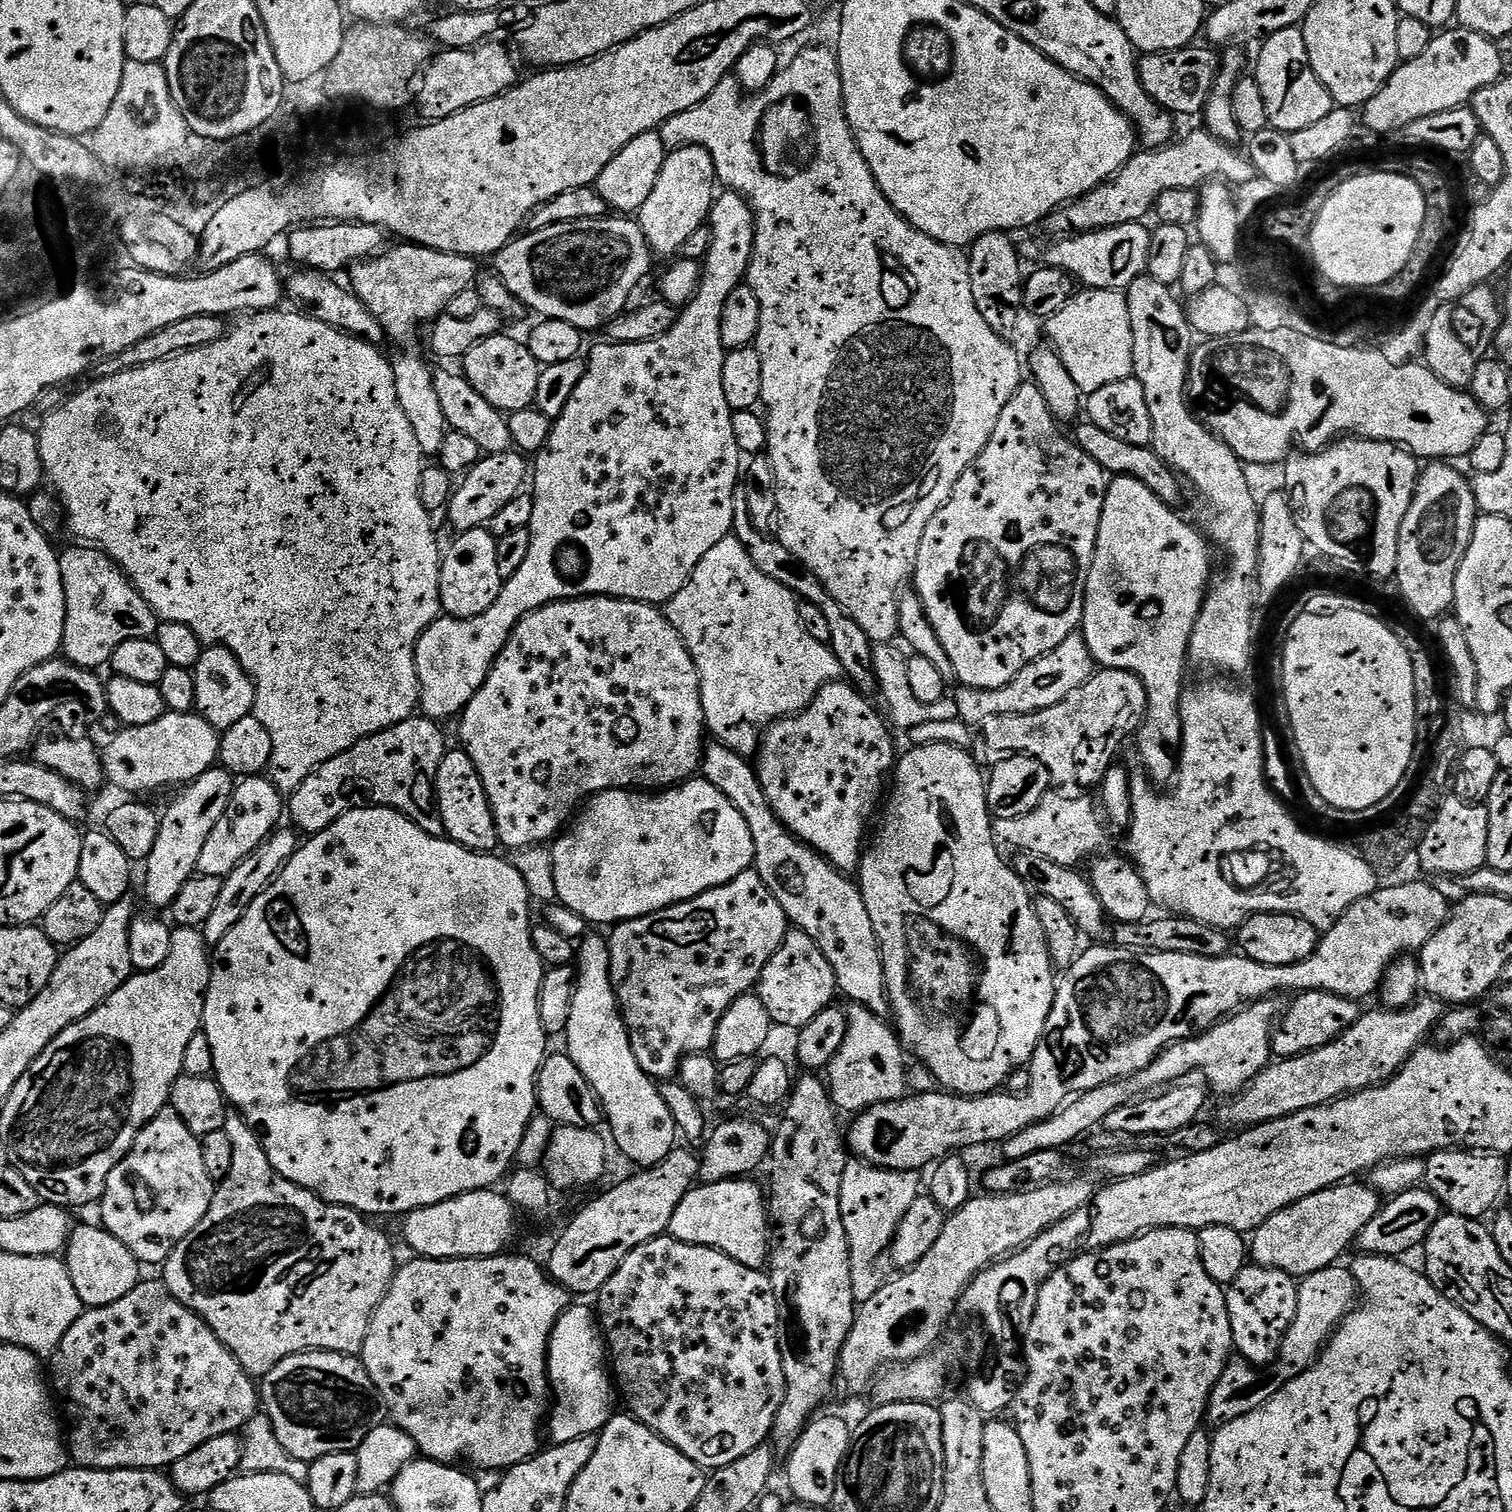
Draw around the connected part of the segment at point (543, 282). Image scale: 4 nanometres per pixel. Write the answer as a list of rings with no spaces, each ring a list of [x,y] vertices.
[[[601,218],[599,220],[575,220],[546,226],[537,232],[525,231],[496,253],[495,275],[524,303],[525,309],[537,312],[546,320],[570,322],[570,326],[591,334],[595,328],[603,329],[615,316],[629,307],[632,291],[643,282],[652,268],[654,253],[644,237],[639,223],[632,218]]]

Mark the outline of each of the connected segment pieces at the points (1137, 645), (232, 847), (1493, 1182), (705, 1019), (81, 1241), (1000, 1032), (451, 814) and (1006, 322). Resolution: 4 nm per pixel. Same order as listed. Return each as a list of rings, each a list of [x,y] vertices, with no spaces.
[[[1129,476],[1115,477],[1108,485],[1108,493],[1104,499],[1102,506],[1102,518],[1098,526],[1098,538],[1096,539],[1096,549],[1094,550],[1094,558],[1092,565],[1088,571],[1086,578],[1086,590],[1084,591],[1084,618],[1082,621],[1082,635],[1086,646],[1090,650],[1093,661],[1100,668],[1117,668],[1118,670],[1130,670],[1132,674],[1138,678],[1142,678],[1142,682],[1146,686],[1146,694],[1148,695],[1148,713],[1144,716],[1144,722],[1140,726],[1140,731],[1135,733],[1136,752],[1140,755],[1140,764],[1153,785],[1164,786],[1175,777],[1178,771],[1178,749],[1180,747],[1180,739],[1184,737],[1184,727],[1182,726],[1182,718],[1180,717],[1180,698],[1184,695],[1186,681],[1184,681],[1184,667],[1189,667],[1188,658],[1188,640],[1192,636],[1194,630],[1194,622],[1200,613],[1200,607],[1204,601],[1204,597],[1210,587],[1210,581],[1213,579],[1212,572],[1212,552],[1209,541],[1206,539],[1203,531],[1199,527],[1187,524],[1182,517],[1176,513],[1169,505],[1164,504],[1150,490],[1146,490],[1146,486],[1142,486],[1142,482],[1138,482]]]
[[[267,775],[243,777],[233,787],[230,803],[226,805],[226,814],[218,818],[210,838],[202,845],[202,854],[198,858],[197,873],[201,876],[229,876],[247,856],[254,854],[267,836],[281,827],[280,819],[286,816],[286,800],[273,786]]]
[[[1447,1148],[1424,1160],[1423,1187],[1435,1194],[1441,1209],[1454,1216],[1480,1220],[1500,1200],[1508,1184],[1508,1164],[1499,1152],[1473,1152],[1466,1148]]]
[[[749,870],[738,874],[738,878],[734,878],[730,883],[723,884],[717,888],[712,888],[708,892],[704,892],[701,896],[695,896],[692,900],[683,900],[681,904],[672,904],[669,908],[663,908],[657,912],[651,912],[648,916],[639,916],[633,920],[621,920],[619,924],[615,925],[611,929],[612,936],[607,937],[608,949],[610,950],[610,966],[612,967],[612,985],[616,991],[616,1000],[620,1003],[620,1014],[624,1018],[624,1024],[628,1028],[628,1037],[630,1038],[630,1046],[634,1050],[634,1058],[638,1058],[638,1066],[642,1066],[642,1070],[648,1076],[651,1076],[653,1080],[657,1082],[668,1082],[673,1079],[679,1073],[680,1064],[686,1059],[690,1054],[698,1054],[699,1052],[707,1053],[711,1049],[712,1043],[714,1042],[714,1034],[718,1030],[718,1022],[722,1022],[722,1014],[726,1014],[726,1010],[731,1006],[731,1004],[738,999],[738,997],[751,993],[753,989],[759,985],[760,975],[762,970],[766,966],[766,962],[770,962],[770,958],[774,958],[774,954],[778,950],[778,946],[782,946],[784,941],[784,935],[790,930],[790,923],[782,910],[782,906],[778,904],[776,898],[773,894],[770,894],[770,890],[766,888],[766,883],[762,882],[762,878],[754,870]]]
[[[77,1223],[72,1229],[66,1249],[66,1263],[70,1282],[74,1282],[74,1290],[78,1290],[78,1298],[85,1309],[110,1306],[110,1302],[118,1302],[118,1298],[126,1298],[130,1290],[134,1290],[142,1279],[142,1265],[114,1234],[92,1224]]]
[[[922,745],[909,747],[907,751],[894,765],[894,775],[890,780],[892,797],[889,798],[888,809],[884,812],[884,825],[881,826],[876,841],[873,844],[871,841],[860,857],[858,887],[880,946],[888,1006],[891,1015],[896,1015],[894,1031],[901,1045],[909,1053],[912,1051],[928,1067],[929,1074],[940,1083],[937,1085],[941,1089],[957,1096],[986,1096],[990,1092],[1003,1089],[1007,1085],[1008,1075],[1031,1061],[1042,1038],[1046,1018],[1054,1006],[1058,976],[1047,950],[1047,940],[1043,936],[1042,925],[1038,922],[1038,914],[1035,913],[1033,893],[1022,877],[1012,869],[1011,863],[1007,859],[1003,860],[996,849],[998,841],[994,835],[994,820],[988,810],[986,776],[981,765],[977,764],[969,749],[955,748],[954,745]]]
[[[462,750],[445,751],[436,775],[436,811],[442,818],[444,836],[461,844],[471,852],[497,851],[500,839],[494,826],[494,814],[490,810],[490,802],[486,798],[486,786],[482,786],[482,778],[474,766],[474,762]]]
[[[988,232],[975,240],[966,252],[970,266],[970,290],[974,290],[974,306],[978,306],[990,330],[1005,338],[1012,338],[1020,324],[1026,279],[1025,273],[1020,273],[1022,256],[1018,244],[1016,248],[1012,239],[1006,232]]]

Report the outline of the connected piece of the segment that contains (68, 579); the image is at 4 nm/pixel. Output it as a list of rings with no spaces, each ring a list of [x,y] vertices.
[[[76,546],[59,553],[62,586],[66,594],[63,659],[80,668],[100,670],[112,659],[122,642],[151,640],[158,617],[128,581],[128,575],[95,546]]]

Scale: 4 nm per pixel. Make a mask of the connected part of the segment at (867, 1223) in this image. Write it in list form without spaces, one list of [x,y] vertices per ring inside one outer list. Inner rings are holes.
[[[850,1162],[842,1176],[842,1226],[846,1226],[848,1249],[852,1255],[852,1289],[857,1301],[872,1297],[880,1287],[881,1277],[876,1277],[876,1263],[880,1255],[887,1253],[896,1236],[896,1227],[908,1209],[910,1198],[921,1191],[916,1172],[891,1172],[889,1168],[874,1168],[863,1162]],[[920,1188],[920,1189],[919,1189]],[[852,1196],[864,1196],[855,1204]]]

